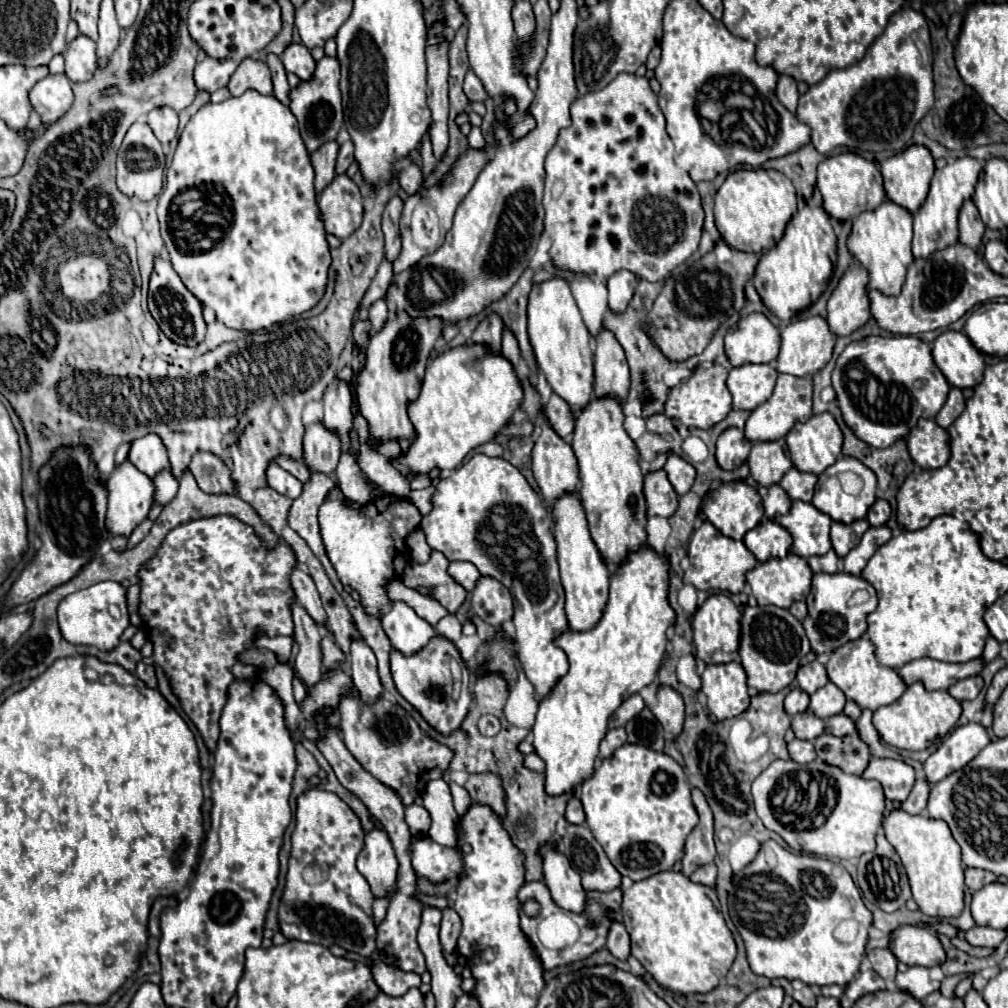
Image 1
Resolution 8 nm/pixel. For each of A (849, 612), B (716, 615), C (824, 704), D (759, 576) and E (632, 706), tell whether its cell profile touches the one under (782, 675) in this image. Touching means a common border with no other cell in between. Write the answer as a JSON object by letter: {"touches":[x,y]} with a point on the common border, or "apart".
{"A":{"touches":[808,640]},"B":{"touches":[739,634]},"C":"apart","D":{"touches":[772,605]},"E":"apart"}

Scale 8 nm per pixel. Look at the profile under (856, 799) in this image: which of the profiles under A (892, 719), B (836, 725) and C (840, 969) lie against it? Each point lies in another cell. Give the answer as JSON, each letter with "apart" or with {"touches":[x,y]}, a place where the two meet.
{"A":"apart","B":"apart","C":{"touches":[815,855]}}

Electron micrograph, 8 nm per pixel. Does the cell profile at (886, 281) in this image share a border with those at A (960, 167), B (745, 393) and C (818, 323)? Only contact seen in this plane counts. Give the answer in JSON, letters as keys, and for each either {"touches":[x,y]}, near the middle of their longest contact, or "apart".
{"A":{"touches":[911,237]},"B":"apart","C":"apart"}

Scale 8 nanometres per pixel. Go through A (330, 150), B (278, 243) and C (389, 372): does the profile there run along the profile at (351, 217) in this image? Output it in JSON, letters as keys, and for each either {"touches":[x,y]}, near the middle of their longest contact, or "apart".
{"A":{"touches":[326,186]},"B":{"touches":[320,218]},"C":"apart"}

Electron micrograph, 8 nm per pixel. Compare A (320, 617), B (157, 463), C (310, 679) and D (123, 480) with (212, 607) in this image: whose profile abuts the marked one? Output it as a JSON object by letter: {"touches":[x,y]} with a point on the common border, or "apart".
{"A":{"touches":[291,583]},"B":"apart","C":{"touches":[291,616]},"D":"apart"}

